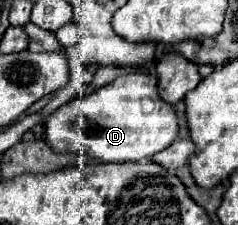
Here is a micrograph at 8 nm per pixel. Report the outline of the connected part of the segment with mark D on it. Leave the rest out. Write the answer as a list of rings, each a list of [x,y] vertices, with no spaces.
[[[133,72],[119,76],[115,82],[101,86],[93,90],[87,96],[79,96],[61,108],[57,108],[53,114],[45,120],[45,140],[53,148],[53,152],[73,152],[73,154],[85,154],[89,158],[101,160],[101,162],[139,162],[145,158],[151,158],[153,154],[165,150],[173,140],[177,138],[177,116],[171,104],[165,104],[157,96],[157,80],[149,72]]]

